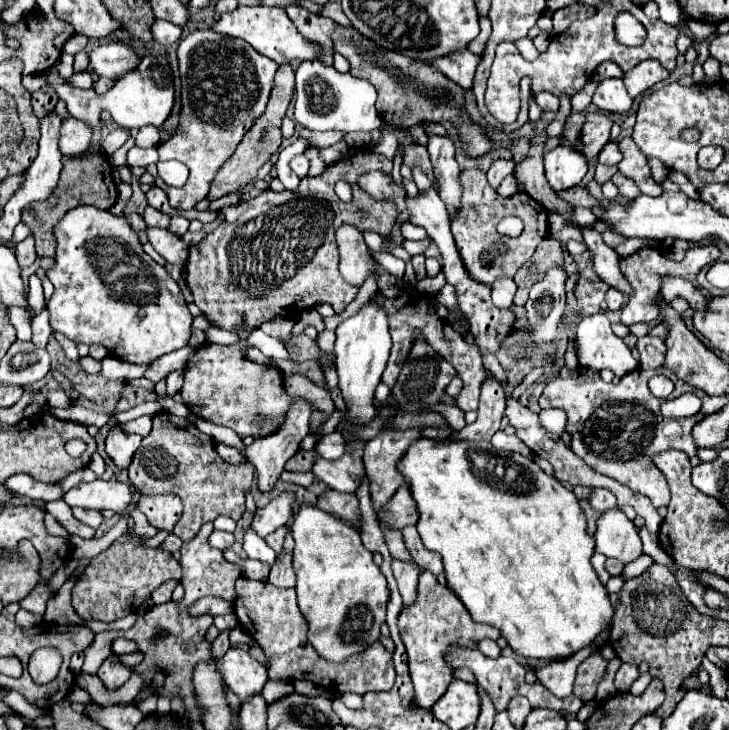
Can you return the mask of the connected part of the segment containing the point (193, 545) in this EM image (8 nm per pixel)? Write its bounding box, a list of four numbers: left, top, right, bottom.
[180,523,240,605]

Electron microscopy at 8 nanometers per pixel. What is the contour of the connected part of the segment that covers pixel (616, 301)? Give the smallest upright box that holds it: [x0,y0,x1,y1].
[606,289,624,311]

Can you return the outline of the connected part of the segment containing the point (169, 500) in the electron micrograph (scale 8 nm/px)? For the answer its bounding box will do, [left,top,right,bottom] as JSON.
[136,493,182,533]

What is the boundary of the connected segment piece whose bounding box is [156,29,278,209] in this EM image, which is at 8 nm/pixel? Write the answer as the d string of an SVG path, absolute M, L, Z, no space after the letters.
M212 29L194 31L178 45L180 77L182 77L182 113L180 127L184 133L174 135L158 145L160 161L176 159L190 169L186 185L172 187L156 177L156 185L166 191L172 209L194 209L206 199L212 179L254 121L264 115L266 103L274 85L278 63L254 51L246 41L234 39Z

